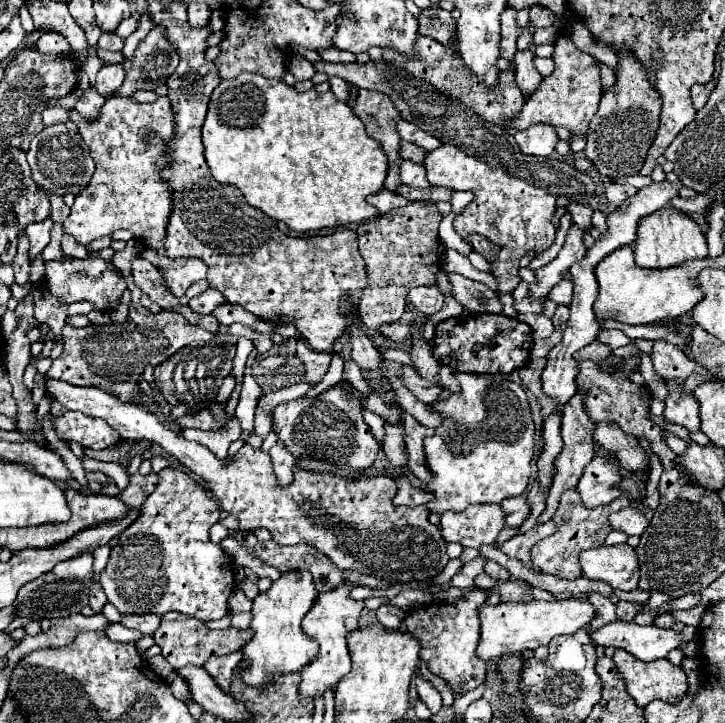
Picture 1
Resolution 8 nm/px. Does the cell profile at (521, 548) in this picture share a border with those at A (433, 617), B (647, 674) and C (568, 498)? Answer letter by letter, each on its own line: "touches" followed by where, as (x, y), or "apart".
A: apart
B: apart
C: touches (539, 541)

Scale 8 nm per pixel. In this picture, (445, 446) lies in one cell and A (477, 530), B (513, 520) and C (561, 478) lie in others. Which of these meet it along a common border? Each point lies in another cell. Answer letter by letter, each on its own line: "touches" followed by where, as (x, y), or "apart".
A: touches (469, 506)
B: touches (510, 498)
C: apart

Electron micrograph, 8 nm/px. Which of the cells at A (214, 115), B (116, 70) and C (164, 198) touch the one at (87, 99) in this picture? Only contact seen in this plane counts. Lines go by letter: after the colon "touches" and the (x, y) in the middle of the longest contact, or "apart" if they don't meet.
A: apart
B: touches (99, 92)
C: touches (87, 118)

